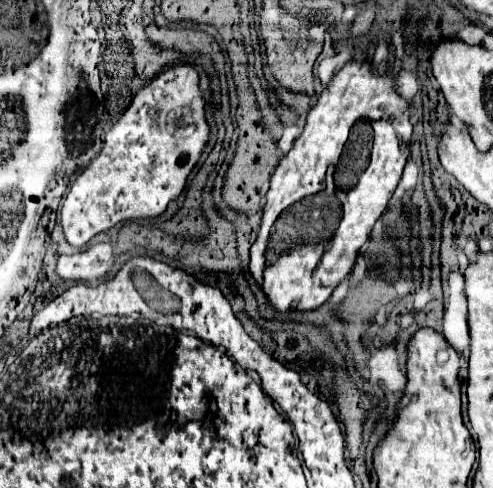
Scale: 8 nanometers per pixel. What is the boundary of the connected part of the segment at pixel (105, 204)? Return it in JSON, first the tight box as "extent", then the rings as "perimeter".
{"extent":[62,66,208,246],"perimeter":[[[176,66],[144,84],[130,108],[106,134],[104,148],[72,184],[62,204],[62,228],[72,246],[84,246],[94,234],[118,222],[154,218],[170,200],[180,196],[186,176],[208,142],[204,100],[198,88],[198,72],[192,66]]]}

